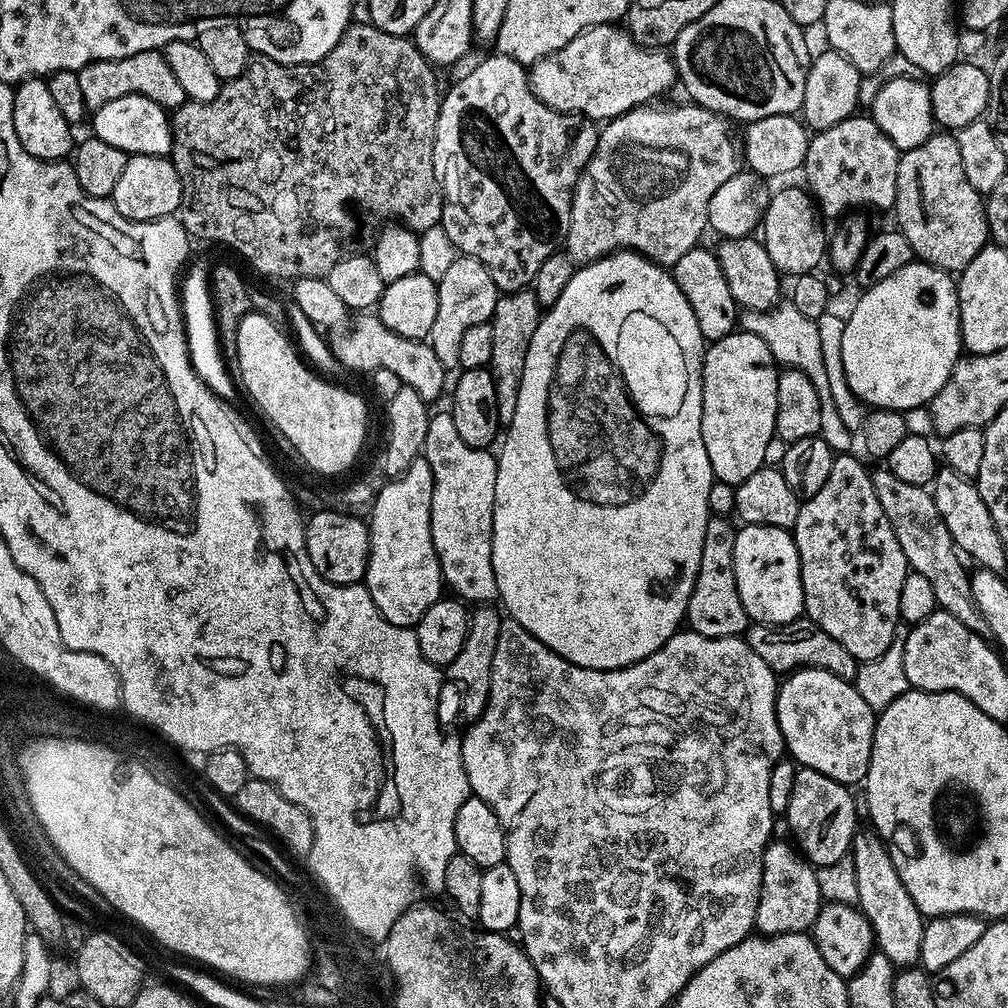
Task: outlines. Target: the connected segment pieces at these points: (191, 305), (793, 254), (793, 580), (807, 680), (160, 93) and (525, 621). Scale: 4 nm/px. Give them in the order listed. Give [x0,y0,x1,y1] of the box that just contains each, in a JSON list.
[[178,259,238,401],[760,186,828,278],[734,524,805,624],[776,668,877,786],[77,51,186,110],[492,252,714,670]]

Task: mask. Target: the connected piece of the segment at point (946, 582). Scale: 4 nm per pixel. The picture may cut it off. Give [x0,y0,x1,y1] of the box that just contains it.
[871,466,990,637]

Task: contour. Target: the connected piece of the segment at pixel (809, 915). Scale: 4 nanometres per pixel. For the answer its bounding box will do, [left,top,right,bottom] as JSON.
[754,838,822,936]

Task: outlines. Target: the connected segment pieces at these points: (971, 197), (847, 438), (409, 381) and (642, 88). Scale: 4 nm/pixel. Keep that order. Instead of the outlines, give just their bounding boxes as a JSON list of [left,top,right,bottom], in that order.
[[895,131,990,274],[740,300,856,453],[330,314,446,402],[528,23,677,122]]

